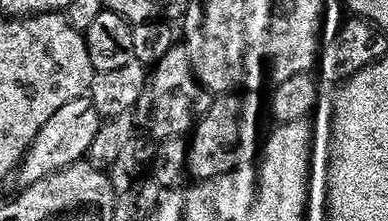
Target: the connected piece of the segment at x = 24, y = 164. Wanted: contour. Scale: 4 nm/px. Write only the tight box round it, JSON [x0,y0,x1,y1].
[16,95,100,186]

